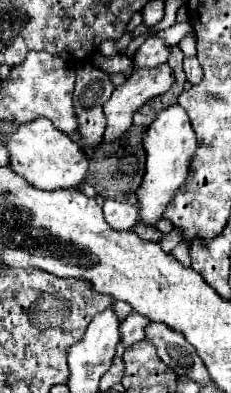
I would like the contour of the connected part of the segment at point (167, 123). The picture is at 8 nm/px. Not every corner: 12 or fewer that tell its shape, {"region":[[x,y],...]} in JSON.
{"region":[[175,104],[143,132],[141,224],[155,226],[185,184],[197,150]]}

